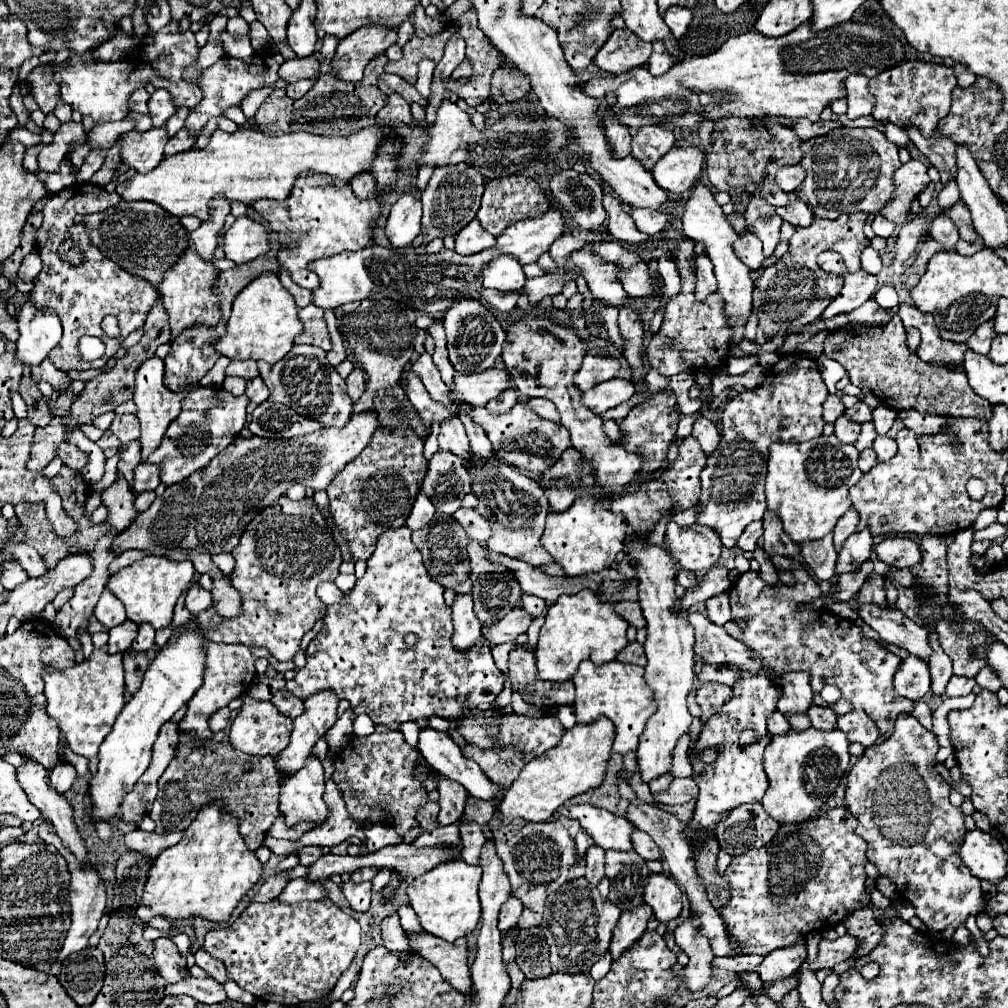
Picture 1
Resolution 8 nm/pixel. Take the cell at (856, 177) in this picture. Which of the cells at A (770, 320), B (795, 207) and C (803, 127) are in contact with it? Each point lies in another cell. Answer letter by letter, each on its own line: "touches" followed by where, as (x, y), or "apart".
A: touches (841, 214)
B: touches (806, 204)
C: touches (822, 135)

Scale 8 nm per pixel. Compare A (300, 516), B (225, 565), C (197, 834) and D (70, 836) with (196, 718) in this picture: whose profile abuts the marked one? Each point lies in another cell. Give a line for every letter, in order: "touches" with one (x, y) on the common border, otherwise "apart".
A: touches (227, 643)
B: apart
C: apart
D: apart

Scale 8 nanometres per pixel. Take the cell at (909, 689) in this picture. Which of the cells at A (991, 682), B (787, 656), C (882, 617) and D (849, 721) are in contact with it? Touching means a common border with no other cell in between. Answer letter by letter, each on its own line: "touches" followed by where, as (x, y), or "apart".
A: apart
B: touches (895, 688)
C: touches (918, 657)
D: apart

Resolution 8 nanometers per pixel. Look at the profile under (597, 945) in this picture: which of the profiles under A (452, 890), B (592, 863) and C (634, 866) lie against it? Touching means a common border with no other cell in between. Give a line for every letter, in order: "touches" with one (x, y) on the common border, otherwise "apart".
A: apart
B: touches (589, 881)
C: touches (614, 903)

